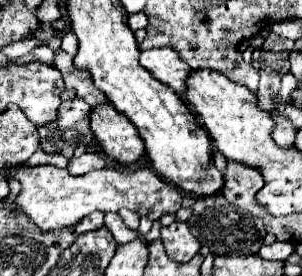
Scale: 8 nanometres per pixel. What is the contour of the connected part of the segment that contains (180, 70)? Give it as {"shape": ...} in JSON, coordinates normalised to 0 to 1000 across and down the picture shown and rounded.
{"shape":[[[566,167],[467,188],[467,239],[487,246],[526,297],[566,312],[586,341],[613,341],[619,283],[639,261],[639,246],[613,232],[593,188]]]}

